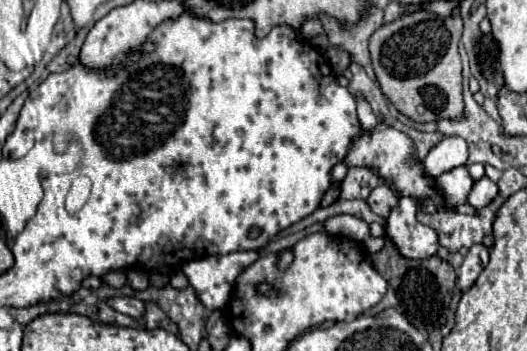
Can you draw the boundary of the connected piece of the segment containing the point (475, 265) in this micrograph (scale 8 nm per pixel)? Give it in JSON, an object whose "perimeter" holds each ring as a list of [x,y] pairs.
{"perimeter":[[[484,243],[472,245],[468,255],[464,257],[464,263],[460,265],[460,273],[458,273],[458,287],[462,291],[470,289],[472,283],[478,279],[478,275],[484,271],[484,267],[488,265],[488,247]]]}

